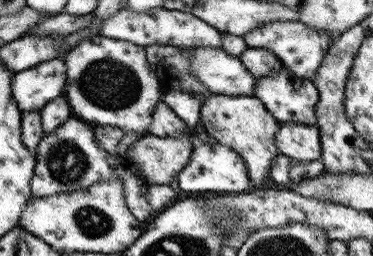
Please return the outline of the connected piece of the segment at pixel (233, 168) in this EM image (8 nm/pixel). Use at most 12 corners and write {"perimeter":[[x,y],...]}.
{"perimeter":[[195,142],[174,178],[192,196],[251,189],[243,158]]}

